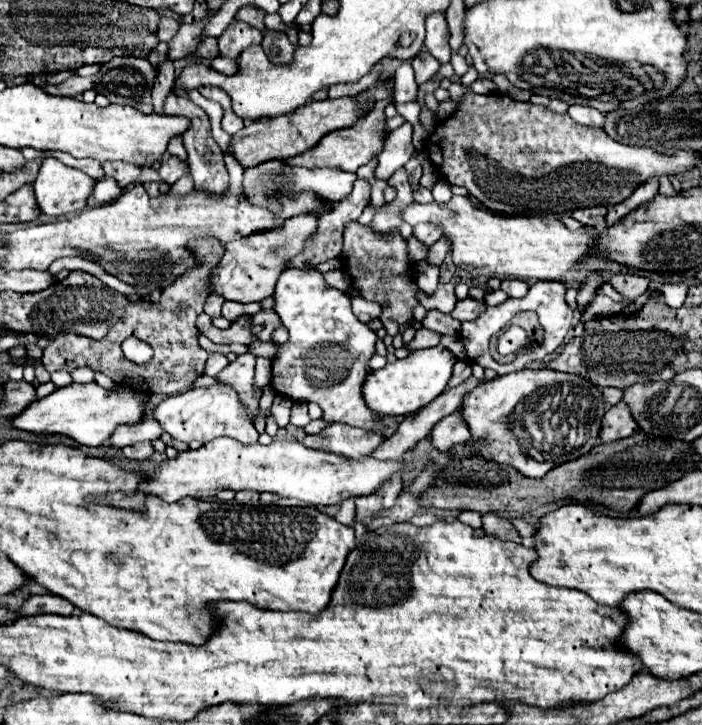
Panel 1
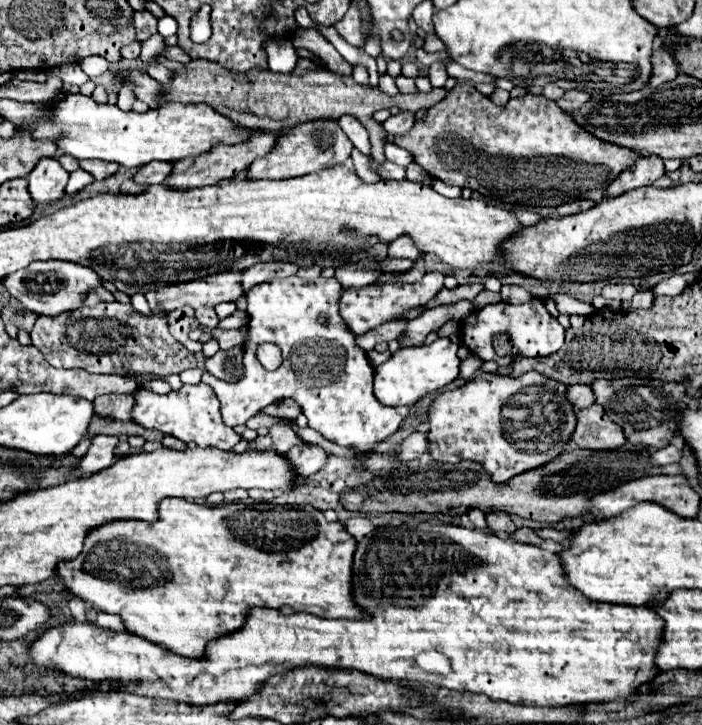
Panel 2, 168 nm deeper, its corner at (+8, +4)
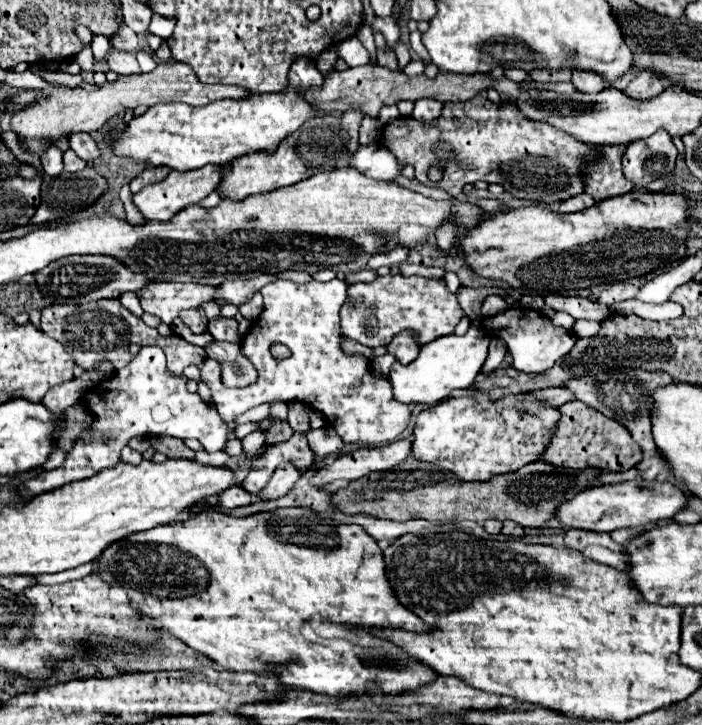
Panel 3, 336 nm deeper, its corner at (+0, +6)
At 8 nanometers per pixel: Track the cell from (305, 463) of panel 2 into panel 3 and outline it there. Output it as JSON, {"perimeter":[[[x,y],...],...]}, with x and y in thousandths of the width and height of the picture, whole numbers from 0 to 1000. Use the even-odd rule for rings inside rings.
{"perimeter":[[[399,640],[390,648],[387,659],[382,662],[382,668],[370,676],[368,690],[393,690],[393,687],[402,687],[419,670],[419,665],[427,657],[430,657],[430,651],[425,646],[416,648],[416,643],[410,643],[410,640]]]}

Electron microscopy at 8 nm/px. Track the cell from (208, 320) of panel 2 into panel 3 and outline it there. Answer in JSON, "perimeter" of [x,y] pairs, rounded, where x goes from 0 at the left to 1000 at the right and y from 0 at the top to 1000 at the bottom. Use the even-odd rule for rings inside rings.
{"perimeter":[[[305,439],[296,444],[296,458],[302,461],[305,469],[319,469],[330,474],[342,474],[342,461],[339,461],[339,444],[333,439]]]}

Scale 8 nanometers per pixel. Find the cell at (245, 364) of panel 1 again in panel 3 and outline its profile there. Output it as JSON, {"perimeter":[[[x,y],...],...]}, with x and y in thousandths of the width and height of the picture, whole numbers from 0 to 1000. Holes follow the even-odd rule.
{"perimeter":[[[393,386],[373,400],[376,428],[348,461],[342,486],[368,510],[368,524],[348,535],[322,535],[305,494],[293,494],[285,508],[285,521],[296,530],[302,552],[319,582],[330,582],[339,571],[376,554],[419,554],[427,552],[459,568],[470,588],[493,612],[538,615],[564,607],[584,579],[584,560],[573,557],[558,543],[558,530],[550,521],[536,521],[527,499],[519,491],[493,491],[484,483],[484,425],[493,414],[493,389],[470,386],[419,392]],[[387,474],[416,480],[416,491],[396,497],[385,488]]]}

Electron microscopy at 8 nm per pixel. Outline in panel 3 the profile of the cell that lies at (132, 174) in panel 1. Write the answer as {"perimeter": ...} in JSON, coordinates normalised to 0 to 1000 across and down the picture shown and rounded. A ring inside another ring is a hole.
{"perimeter":[[[120,182],[100,185],[97,199],[100,199],[100,207],[105,207],[120,221],[134,221],[142,215],[142,207],[140,207],[137,196],[128,190],[128,185],[120,185]]]}

